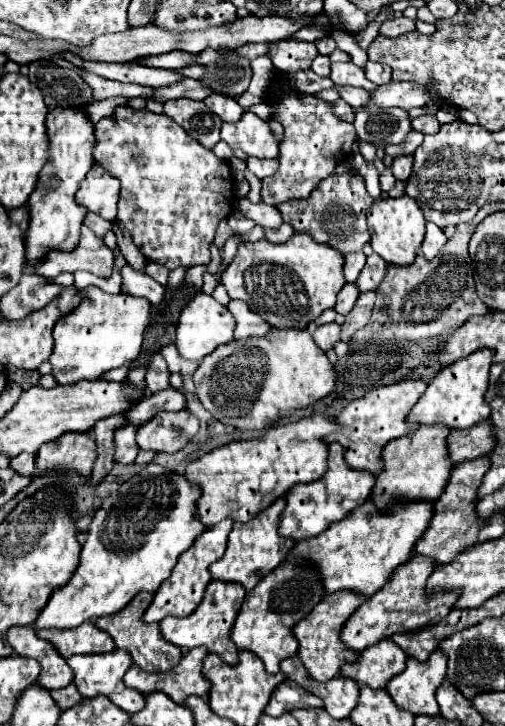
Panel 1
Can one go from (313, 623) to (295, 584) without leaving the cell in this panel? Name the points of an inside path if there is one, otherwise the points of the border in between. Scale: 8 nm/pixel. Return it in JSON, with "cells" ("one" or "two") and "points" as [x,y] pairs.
{"cells":"two","points":[[293,626],[297,624],[297,621],[306,617],[323,597]]}

